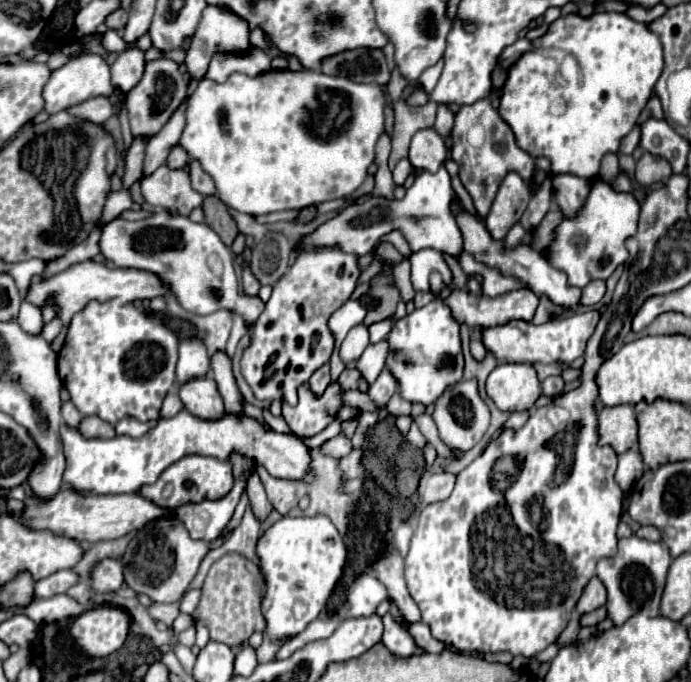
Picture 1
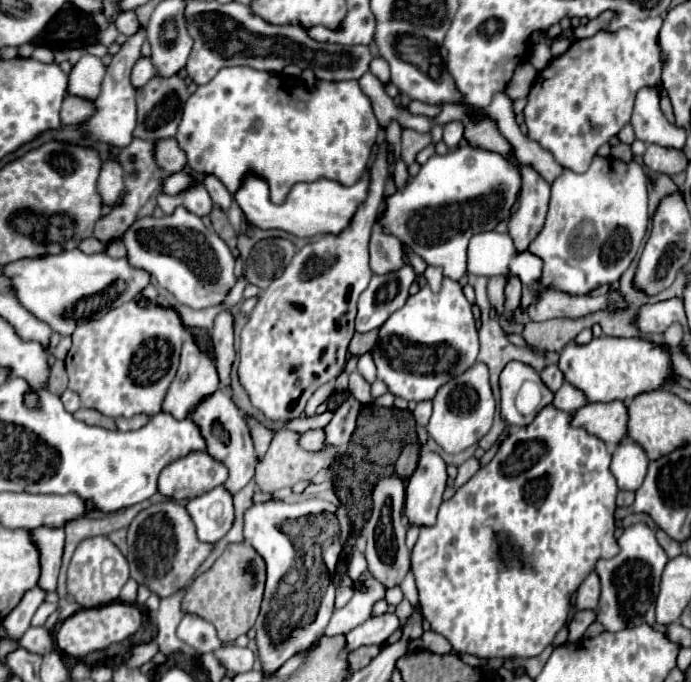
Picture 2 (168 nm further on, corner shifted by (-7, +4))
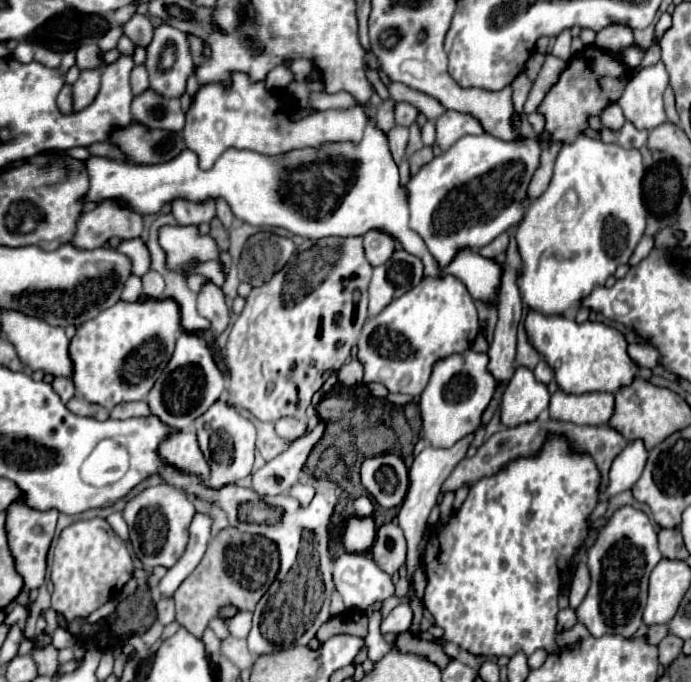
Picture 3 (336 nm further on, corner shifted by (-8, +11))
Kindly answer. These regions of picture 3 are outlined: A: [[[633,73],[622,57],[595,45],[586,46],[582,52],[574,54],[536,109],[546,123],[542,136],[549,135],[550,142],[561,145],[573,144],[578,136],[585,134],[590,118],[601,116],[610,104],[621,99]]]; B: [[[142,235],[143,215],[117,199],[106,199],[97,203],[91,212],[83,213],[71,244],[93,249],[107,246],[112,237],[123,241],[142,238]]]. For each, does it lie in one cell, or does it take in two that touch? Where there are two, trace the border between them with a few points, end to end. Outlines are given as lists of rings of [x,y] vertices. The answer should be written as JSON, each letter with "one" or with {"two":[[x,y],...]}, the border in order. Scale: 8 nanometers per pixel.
{"A":"one","B":"one"}

